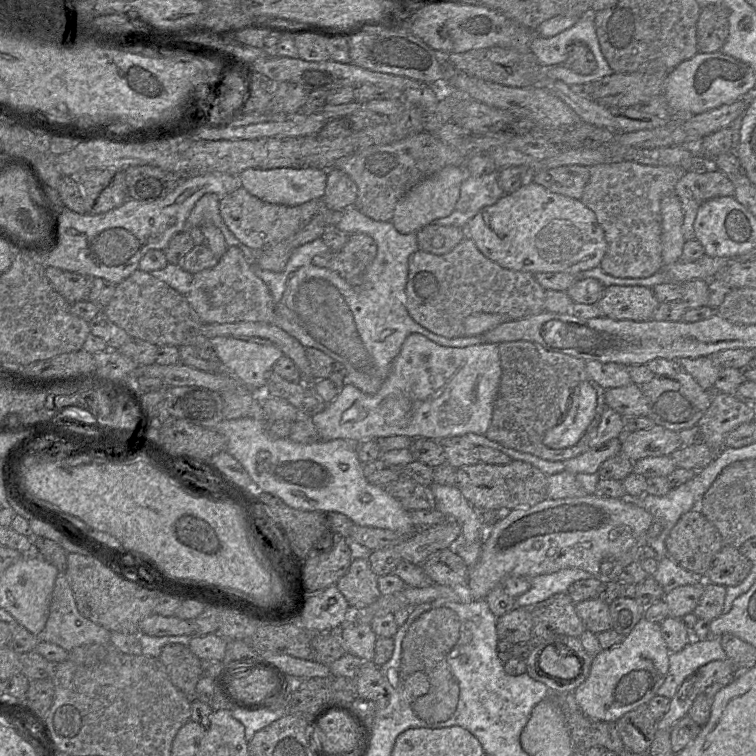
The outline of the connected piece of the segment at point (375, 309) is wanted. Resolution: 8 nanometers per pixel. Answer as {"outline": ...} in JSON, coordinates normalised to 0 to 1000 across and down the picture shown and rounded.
{"outline":[[[468,271],[451,279],[433,280],[431,296],[442,298],[460,310],[484,310],[496,319],[497,339],[475,378],[464,378],[447,361],[413,349],[418,337],[438,333],[426,316],[392,328],[370,361],[347,357],[337,351],[336,358],[353,377],[362,397],[360,429],[389,446],[402,460],[421,462],[450,480],[456,508],[467,509],[485,522],[499,520],[533,452],[546,440],[595,460],[640,454],[639,443],[604,447],[577,443],[542,419],[537,402],[537,376],[540,343],[553,332],[550,308],[532,310],[517,292],[496,292],[476,282]]]}

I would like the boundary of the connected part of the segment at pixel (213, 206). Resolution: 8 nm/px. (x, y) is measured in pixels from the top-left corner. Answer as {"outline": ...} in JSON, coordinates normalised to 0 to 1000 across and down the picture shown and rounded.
{"outline":[[[287,257],[267,259],[253,278],[245,304],[250,306],[251,302],[265,299],[267,295],[283,298],[294,307],[300,325],[317,328],[324,340],[336,351],[340,332],[321,324],[298,298],[290,278],[291,262]]]}

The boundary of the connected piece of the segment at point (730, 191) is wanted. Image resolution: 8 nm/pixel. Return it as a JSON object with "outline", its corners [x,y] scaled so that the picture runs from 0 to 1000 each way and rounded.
{"outline":[[[946,221],[909,225],[890,251],[901,267],[905,283],[905,316],[919,316],[917,296],[923,275],[931,266],[946,261],[971,259],[971,254],[968,238]]]}

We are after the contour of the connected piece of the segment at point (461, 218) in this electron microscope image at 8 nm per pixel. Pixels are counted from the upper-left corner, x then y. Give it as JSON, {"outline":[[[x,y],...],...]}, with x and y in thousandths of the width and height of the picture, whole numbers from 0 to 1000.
{"outline":[[[660,224],[635,234],[618,231],[608,246],[607,263],[599,280],[573,295],[612,303],[636,276],[655,270],[667,258],[659,243],[659,231]]]}

